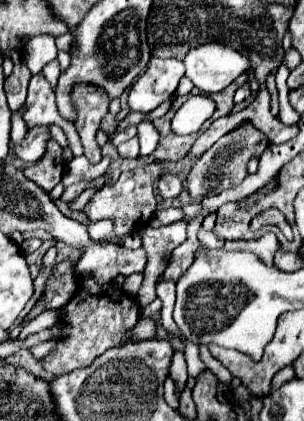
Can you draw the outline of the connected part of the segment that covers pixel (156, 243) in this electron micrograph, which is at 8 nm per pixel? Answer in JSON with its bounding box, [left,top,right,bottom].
[137,203,203,305]

